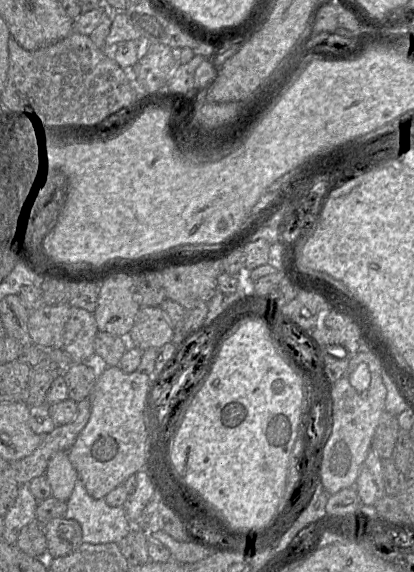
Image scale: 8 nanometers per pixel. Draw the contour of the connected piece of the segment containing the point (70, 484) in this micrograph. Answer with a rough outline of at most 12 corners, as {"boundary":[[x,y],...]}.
{"boundary":[[68,451],[52,455],[51,495],[67,502],[78,481]]}

